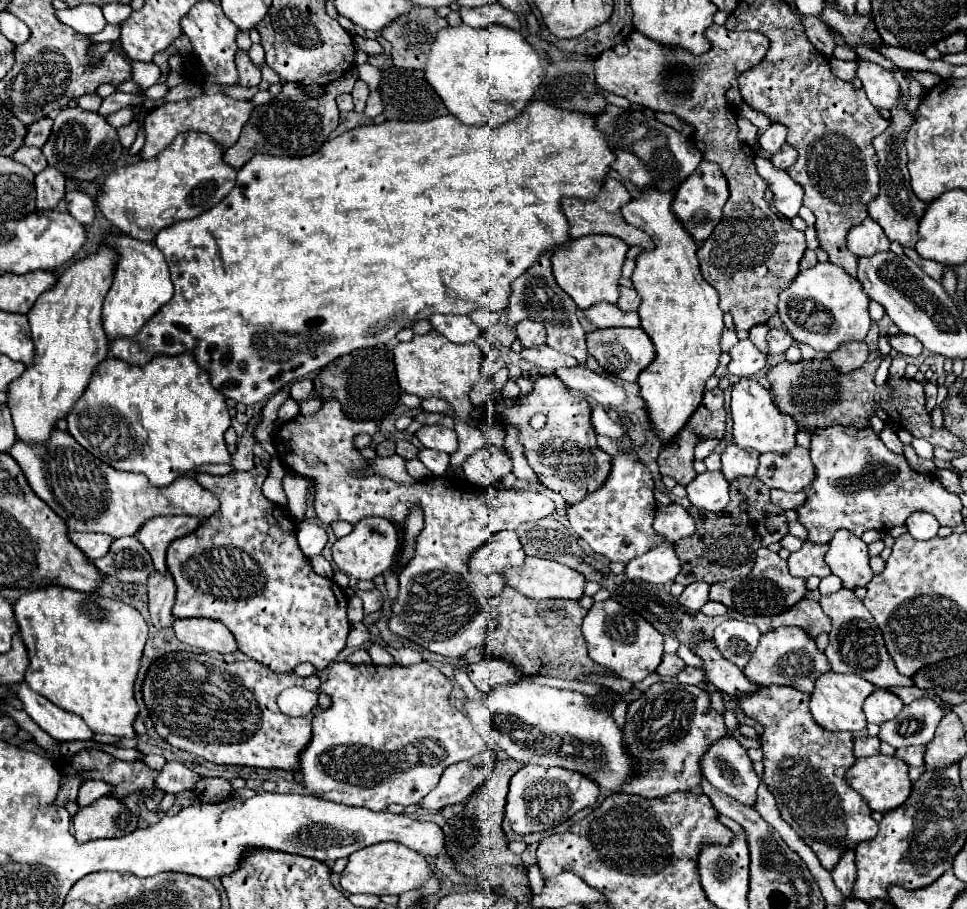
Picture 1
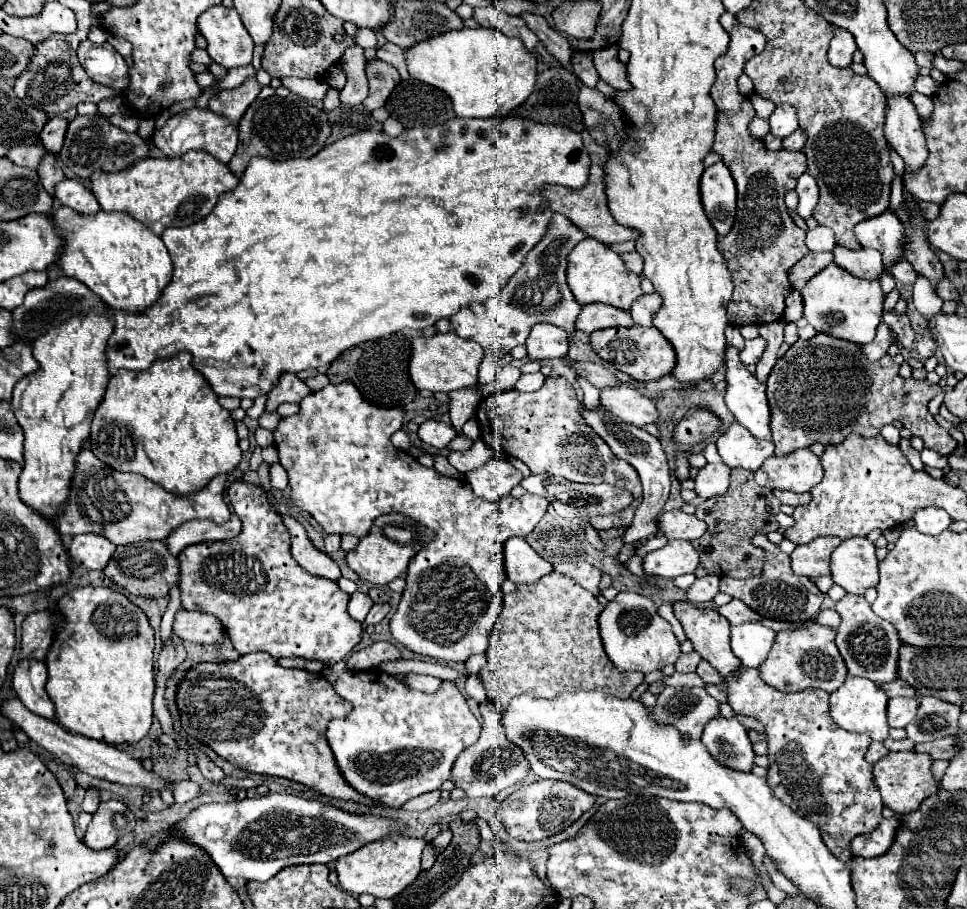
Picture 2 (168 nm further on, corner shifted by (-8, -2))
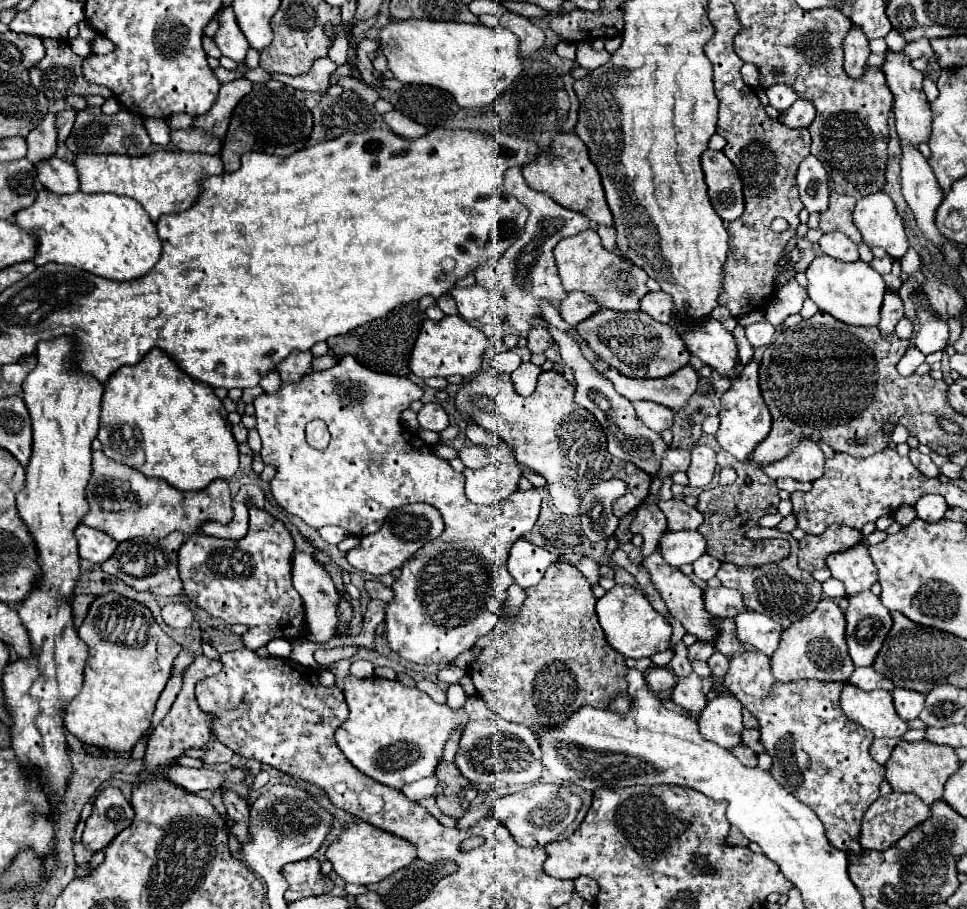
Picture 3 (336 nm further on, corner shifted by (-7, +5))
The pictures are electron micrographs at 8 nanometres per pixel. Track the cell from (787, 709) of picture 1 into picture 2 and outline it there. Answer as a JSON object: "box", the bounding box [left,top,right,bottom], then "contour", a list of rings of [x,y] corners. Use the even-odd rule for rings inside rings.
{"box":[726,669,882,861],"contour":[[[740,669],[738,677],[726,679],[728,687],[728,699],[730,707],[734,709],[736,715],[748,715],[758,719],[766,727],[766,737],[768,737],[768,757],[770,757],[770,767],[768,767],[768,785],[772,793],[784,801],[794,813],[800,817],[810,819],[812,823],[818,825],[822,833],[824,845],[830,849],[830,853],[840,859],[840,861],[850,861],[850,841],[856,835],[864,835],[874,831],[880,821],[882,821],[882,799],[878,789],[874,787],[874,777],[872,777],[872,765],[864,759],[864,753],[872,739],[862,733],[848,733],[840,729],[830,713],[828,713],[828,693],[822,689],[806,689],[806,691],[796,691],[796,693],[782,693],[776,691],[774,687],[766,685],[758,669]]]}

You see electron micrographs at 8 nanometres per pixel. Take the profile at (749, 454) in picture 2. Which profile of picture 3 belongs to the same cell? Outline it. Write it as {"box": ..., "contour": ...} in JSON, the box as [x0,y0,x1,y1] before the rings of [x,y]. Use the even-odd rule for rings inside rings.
{"box":[717,362,771,460],"contour":[[[749,362],[741,376],[735,378],[731,382],[731,388],[723,394],[721,398],[721,426],[717,432],[717,440],[721,444],[723,450],[731,452],[737,460],[747,460],[751,450],[755,450],[755,446],[767,438],[769,430],[771,430],[771,414],[767,410],[767,404],[761,398],[761,390],[759,390],[759,362]]]}

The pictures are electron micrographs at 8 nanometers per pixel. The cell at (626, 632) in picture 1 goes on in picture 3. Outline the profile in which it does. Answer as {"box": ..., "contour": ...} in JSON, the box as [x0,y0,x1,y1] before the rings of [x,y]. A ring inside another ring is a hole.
{"box":[595,584,671,658],"contour":[[[615,584],[611,590],[605,592],[603,598],[597,600],[595,606],[599,624],[605,632],[607,642],[619,650],[625,658],[649,658],[655,652],[663,652],[669,648],[671,638],[671,624],[651,608],[645,594],[629,584]]]}

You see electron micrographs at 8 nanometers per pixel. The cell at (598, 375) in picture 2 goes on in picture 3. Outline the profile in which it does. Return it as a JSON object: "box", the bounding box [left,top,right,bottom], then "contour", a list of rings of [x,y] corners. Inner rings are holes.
{"box":[605,364,699,410],"contour":[[[691,364],[679,368],[671,378],[627,378],[611,368],[605,376],[621,396],[629,400],[649,400],[671,410],[685,408],[699,382],[697,370]]]}

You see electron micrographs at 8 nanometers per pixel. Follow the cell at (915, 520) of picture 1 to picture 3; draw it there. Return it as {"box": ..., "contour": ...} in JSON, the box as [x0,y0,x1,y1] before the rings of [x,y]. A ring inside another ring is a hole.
{"box":[915,494,947,522],"contour":[[[925,494],[915,502],[915,510],[917,516],[925,522],[937,522],[943,518],[943,514],[947,512],[947,502],[943,496],[939,494]]]}

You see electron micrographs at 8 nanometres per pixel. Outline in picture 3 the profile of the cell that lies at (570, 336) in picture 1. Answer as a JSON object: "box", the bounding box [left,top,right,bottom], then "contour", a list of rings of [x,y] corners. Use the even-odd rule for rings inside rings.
{"box":[473,166,589,334],"contour":[[[513,166],[511,170],[505,172],[505,190],[509,194],[513,194],[529,210],[525,230],[507,248],[507,252],[501,258],[479,264],[473,274],[475,274],[479,286],[485,286],[485,290],[493,292],[497,306],[503,308],[503,312],[505,312],[505,320],[519,334],[525,334],[525,330],[529,328],[529,320],[533,316],[541,314],[541,308],[537,306],[539,300],[547,300],[549,304],[557,304],[567,294],[559,282],[559,272],[557,272],[555,258],[553,258],[555,244],[561,242],[565,236],[575,236],[579,232],[585,232],[589,228],[589,220],[587,220],[587,216],[583,216],[579,212],[573,212],[569,208],[559,206],[557,202],[553,202],[545,194],[529,190],[527,182],[521,176],[519,166]]]}

